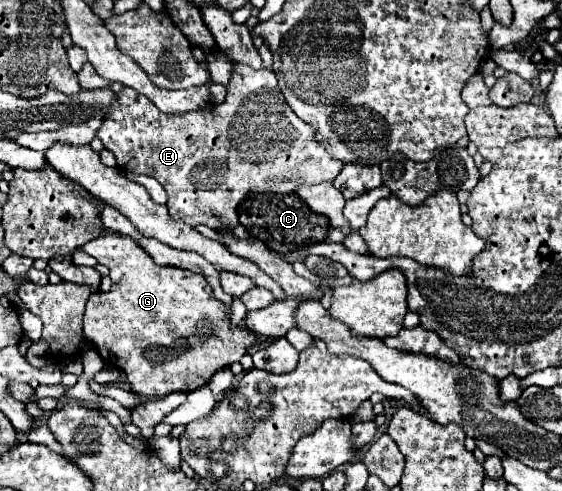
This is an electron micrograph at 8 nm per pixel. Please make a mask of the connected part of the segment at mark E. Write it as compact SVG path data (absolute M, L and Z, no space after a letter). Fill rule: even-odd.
M234 65L226 101L222 105L212 105L212 109L206 107L194 113L162 113L152 101L148 101L148 97L126 87L118 93L118 99L96 137L114 153L122 173L154 177L166 189L166 205L172 217L182 219L192 227L204 223L218 233L230 233L238 223L238 205L248 197L248 193L272 193L272 189L280 189L280 185L288 181L284 173L292 173L292 169L280 169L280 157L268 157L272 149L268 149L268 141L260 137L260 121L264 121L264 113L276 113L276 109L264 109L264 105L276 105L276 101L280 101L280 87L272 69L256 71L248 65Z

